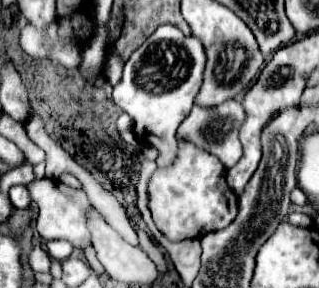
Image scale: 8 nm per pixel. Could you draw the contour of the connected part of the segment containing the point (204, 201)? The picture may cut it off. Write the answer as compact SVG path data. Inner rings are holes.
M181 142L173 168L167 168L165 172L159 168L153 174L149 182L149 198L153 220L169 240L197 238L221 230L237 216L237 196L233 196L233 190L225 182L225 168L221 168L215 156L195 144Z

